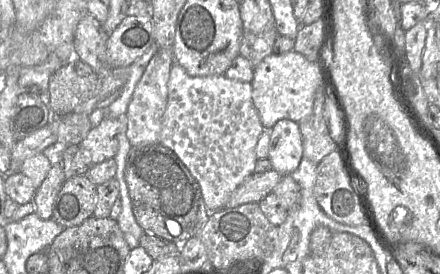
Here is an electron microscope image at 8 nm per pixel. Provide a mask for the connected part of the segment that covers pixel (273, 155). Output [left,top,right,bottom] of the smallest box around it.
[268,119,303,176]

